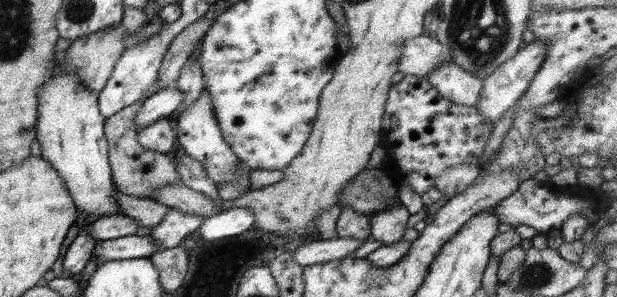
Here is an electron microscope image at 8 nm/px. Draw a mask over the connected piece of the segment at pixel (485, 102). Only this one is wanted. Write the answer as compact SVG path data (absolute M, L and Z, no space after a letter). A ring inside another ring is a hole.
M535 39L531 43L525 43L524 47L519 49L509 61L501 63L491 75L482 81L481 98L479 98L476 108L485 117L487 123L494 124L499 121L501 115L505 111L509 111L519 101L519 98L527 91L531 80L539 71L541 64L543 64L543 60L546 58L545 54L547 54L547 41Z

